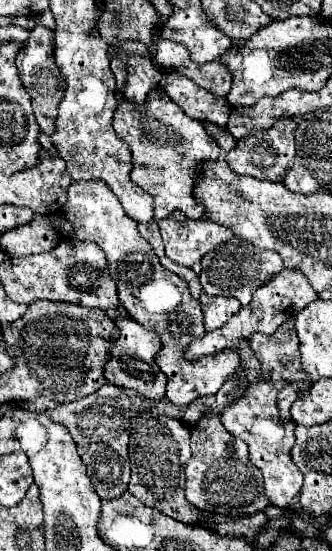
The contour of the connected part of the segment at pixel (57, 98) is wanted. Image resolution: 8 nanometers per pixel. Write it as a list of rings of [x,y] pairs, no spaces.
[[[36,26],[30,32],[30,40],[24,44],[24,48],[20,50],[20,54],[16,56],[16,66],[18,66],[18,74],[22,80],[22,86],[26,88],[26,92],[32,98],[32,108],[34,108],[34,116],[40,124],[40,130],[44,134],[54,134],[56,132],[56,116],[58,116],[58,106],[64,98],[64,76],[60,72],[60,68],[54,62],[54,44],[52,44],[52,30],[46,26]]]

